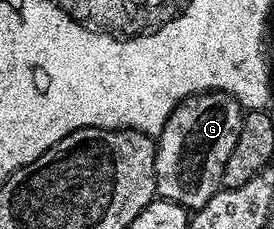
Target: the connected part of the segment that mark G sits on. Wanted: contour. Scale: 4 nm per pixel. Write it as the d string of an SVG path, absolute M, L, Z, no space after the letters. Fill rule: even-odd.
M198 92L196 96L189 96L175 106L175 110L167 118L167 122L155 143L155 182L157 183L157 196L162 200L175 202L180 208L196 210L202 208L210 198L221 188L221 175L231 150L241 129L243 109L237 100L228 92Z

